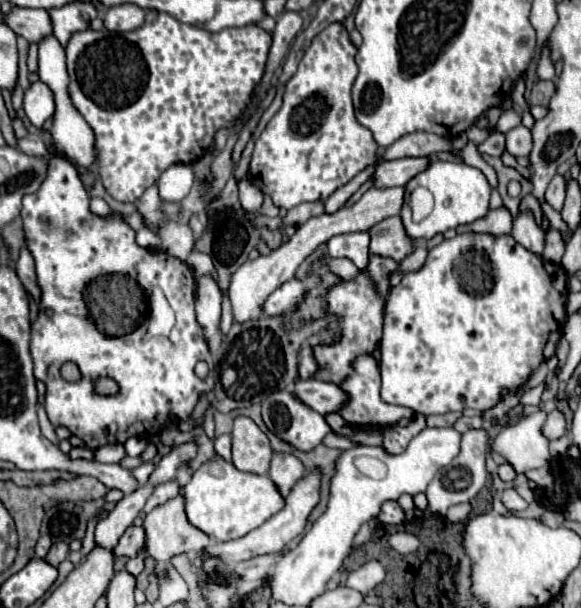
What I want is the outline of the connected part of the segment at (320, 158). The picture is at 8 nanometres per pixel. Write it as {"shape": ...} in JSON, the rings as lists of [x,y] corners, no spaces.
{"shape":[[[333,22],[325,30],[321,30],[321,34],[317,34],[311,46],[305,50],[297,72],[287,82],[279,112],[269,120],[265,130],[255,140],[249,164],[249,180],[263,194],[269,194],[275,206],[291,210],[301,202],[327,200],[337,188],[347,184],[361,170],[365,170],[369,164],[375,162],[377,142],[371,130],[357,122],[351,102],[351,86],[357,78],[355,54],[357,48],[351,42],[349,32],[341,22]]]}

